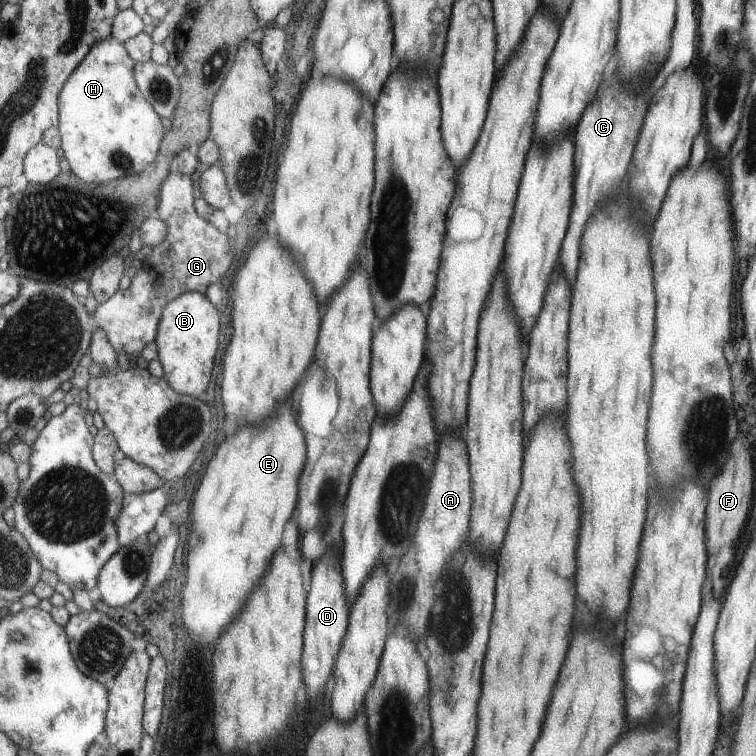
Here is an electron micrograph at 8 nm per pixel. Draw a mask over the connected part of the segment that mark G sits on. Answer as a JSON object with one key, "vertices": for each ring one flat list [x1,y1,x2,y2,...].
{"vertices":[[178,170,171,171,167,182,163,184,160,204,156,210,156,216,162,218,168,226,166,240,155,246,141,262,128,289,118,289,112,298,99,304,93,312,96,326,106,332,108,342,116,350,116,356,125,352,134,361,150,342,155,341,160,318,171,300,190,291,206,295,208,286,220,281,228,272,234,260,228,234,200,218,195,209,197,197,197,188,192,184,190,176,180,174]]}

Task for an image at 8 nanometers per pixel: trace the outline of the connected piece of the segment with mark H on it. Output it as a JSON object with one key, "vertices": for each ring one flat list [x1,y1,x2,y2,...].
{"vertices":[[113,36,99,40,64,84,58,105,61,148,80,180,106,184,144,171,159,156,166,129,136,84,134,61,123,41]]}

